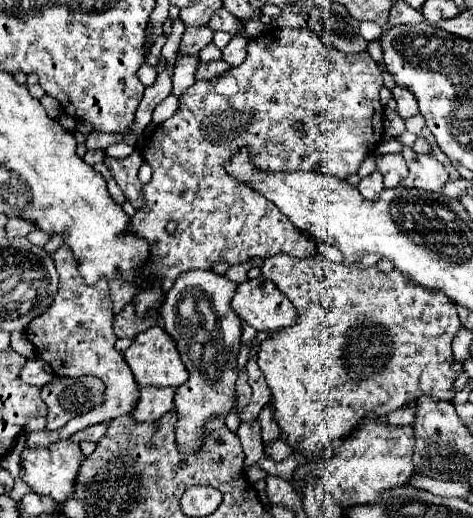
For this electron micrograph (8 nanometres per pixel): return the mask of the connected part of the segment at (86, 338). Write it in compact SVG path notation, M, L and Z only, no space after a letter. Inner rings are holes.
M61 245L57 251L53 251L51 257L61 277L59 291L55 295L55 301L49 305L47 313L31 321L31 325L27 327L27 339L33 343L37 355L51 365L55 375L59 377L93 375L103 379L105 397L103 397L103 403L71 419L63 429L47 431L47 433L43 431L31 433L27 439L27 447L47 447L61 439L69 439L73 433L89 425L103 423L103 421L109 423L121 415L127 415L139 401L139 385L135 385L135 377L131 377L131 369L127 367L123 355L115 349L117 337L113 333L113 305L109 299L107 281L99 281L97 285L87 287L77 269L77 261L71 249L67 249L67 245Z

